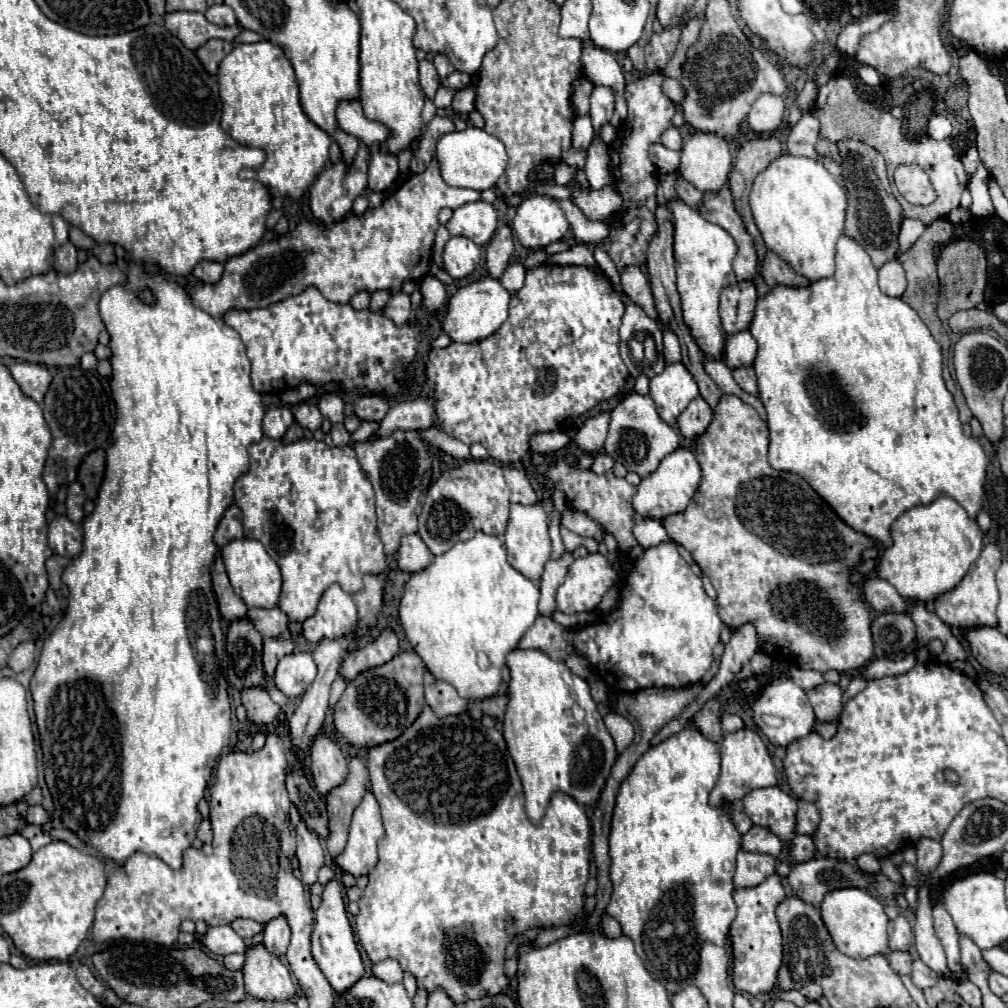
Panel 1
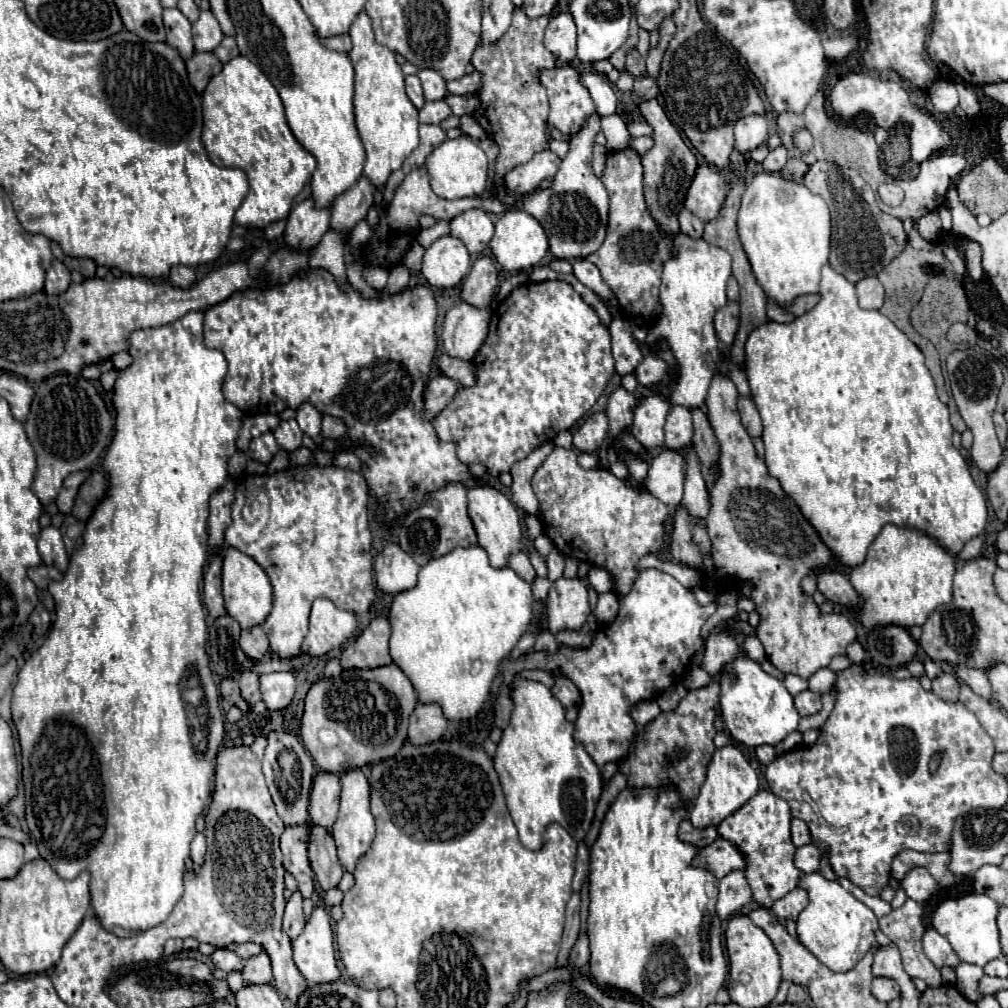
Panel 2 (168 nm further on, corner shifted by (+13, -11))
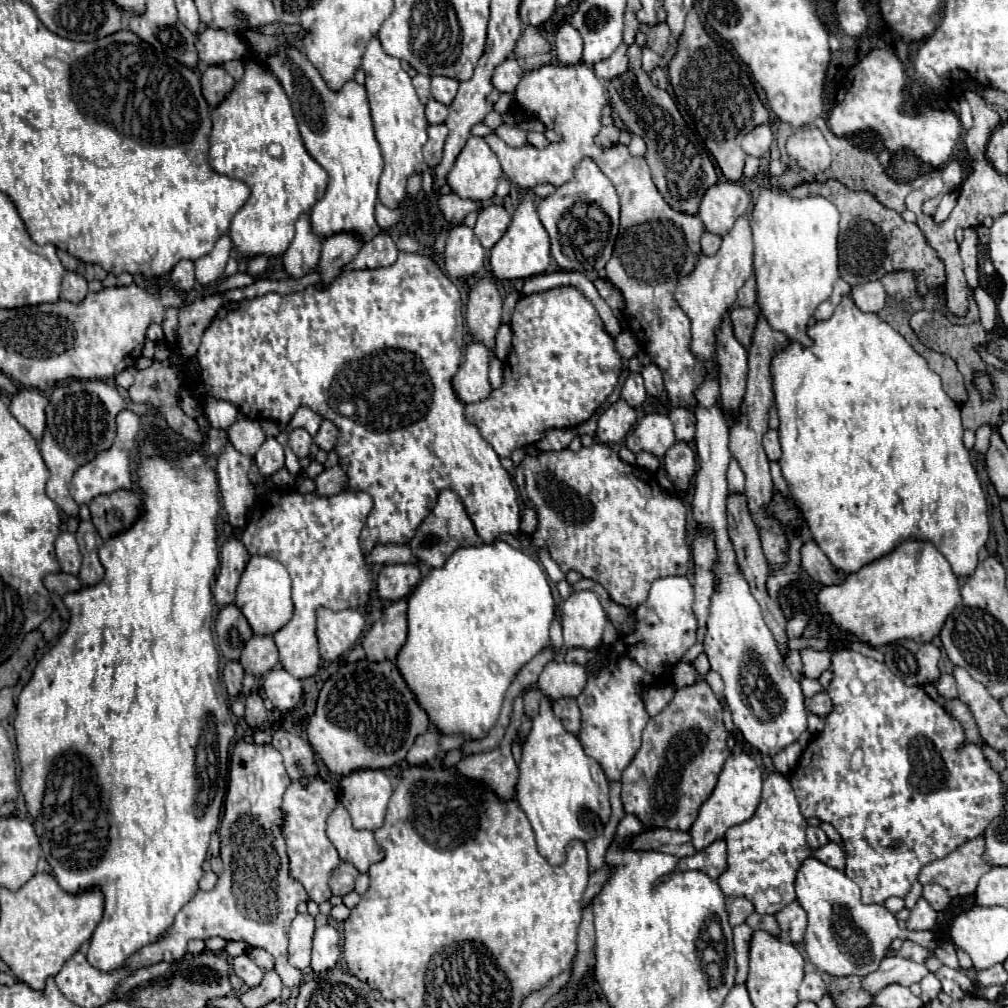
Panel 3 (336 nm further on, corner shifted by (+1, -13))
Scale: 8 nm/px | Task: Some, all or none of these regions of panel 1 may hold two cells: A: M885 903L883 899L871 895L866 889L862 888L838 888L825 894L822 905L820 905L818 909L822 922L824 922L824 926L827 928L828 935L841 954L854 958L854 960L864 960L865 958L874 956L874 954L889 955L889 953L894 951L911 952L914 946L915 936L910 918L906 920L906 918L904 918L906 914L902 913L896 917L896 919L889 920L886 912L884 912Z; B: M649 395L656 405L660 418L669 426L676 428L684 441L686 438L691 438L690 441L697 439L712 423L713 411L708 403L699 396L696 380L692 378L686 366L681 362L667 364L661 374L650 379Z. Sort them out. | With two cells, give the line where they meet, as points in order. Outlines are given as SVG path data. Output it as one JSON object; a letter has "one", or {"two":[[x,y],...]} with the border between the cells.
{"A":{"two":[[889,920],[886,926],[886,947],[889,952]]},"B":{"two":[[698,396],[677,416],[676,427]]}}

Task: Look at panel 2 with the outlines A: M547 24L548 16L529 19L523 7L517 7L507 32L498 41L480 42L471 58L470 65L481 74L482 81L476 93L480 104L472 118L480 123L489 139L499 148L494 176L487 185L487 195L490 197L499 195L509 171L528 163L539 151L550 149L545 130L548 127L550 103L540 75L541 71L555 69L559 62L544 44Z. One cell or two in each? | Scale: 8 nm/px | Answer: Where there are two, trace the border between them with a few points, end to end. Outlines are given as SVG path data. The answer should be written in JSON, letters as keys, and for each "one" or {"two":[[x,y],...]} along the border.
{"A":"one"}

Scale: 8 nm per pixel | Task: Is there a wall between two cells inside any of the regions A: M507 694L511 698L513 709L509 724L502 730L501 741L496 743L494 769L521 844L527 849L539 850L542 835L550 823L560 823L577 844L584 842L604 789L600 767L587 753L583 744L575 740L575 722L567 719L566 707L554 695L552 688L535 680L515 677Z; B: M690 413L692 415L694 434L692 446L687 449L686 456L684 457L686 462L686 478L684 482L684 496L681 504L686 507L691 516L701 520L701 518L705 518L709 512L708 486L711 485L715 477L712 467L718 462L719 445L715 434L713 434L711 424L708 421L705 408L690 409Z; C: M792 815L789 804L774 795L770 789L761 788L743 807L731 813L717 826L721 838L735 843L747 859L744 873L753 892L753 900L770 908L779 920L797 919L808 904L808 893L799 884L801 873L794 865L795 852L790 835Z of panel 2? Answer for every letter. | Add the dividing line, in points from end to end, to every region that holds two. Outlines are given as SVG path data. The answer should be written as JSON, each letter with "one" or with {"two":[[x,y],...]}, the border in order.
{"A":"one","B":{"two":[[692,445],[696,453],[700,473],[707,486]]},"C":{"two":[[798,884],[781,896],[770,908]]}}

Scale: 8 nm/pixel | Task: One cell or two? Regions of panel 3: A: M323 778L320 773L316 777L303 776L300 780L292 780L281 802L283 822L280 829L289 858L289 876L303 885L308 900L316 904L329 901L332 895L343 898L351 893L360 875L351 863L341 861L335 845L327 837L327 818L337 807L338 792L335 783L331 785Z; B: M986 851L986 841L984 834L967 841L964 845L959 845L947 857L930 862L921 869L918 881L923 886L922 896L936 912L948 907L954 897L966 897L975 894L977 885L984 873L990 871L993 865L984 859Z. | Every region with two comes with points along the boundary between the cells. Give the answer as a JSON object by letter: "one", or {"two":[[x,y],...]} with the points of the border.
{"A":{"two":[[341,861],[329,878],[329,888],[332,894]]},"B":{"two":[[922,885],[936,882],[951,898]]}}

